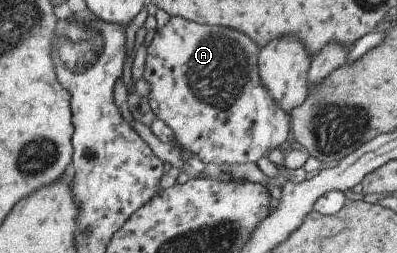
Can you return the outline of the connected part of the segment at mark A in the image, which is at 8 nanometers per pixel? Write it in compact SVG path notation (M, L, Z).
M170 16L164 26L156 29L145 51L143 78L149 85L146 103L155 117L171 129L171 143L194 153L204 164L255 162L271 149L282 146L288 131L289 115L277 107L269 91L261 84L256 69L258 49L244 33Z

